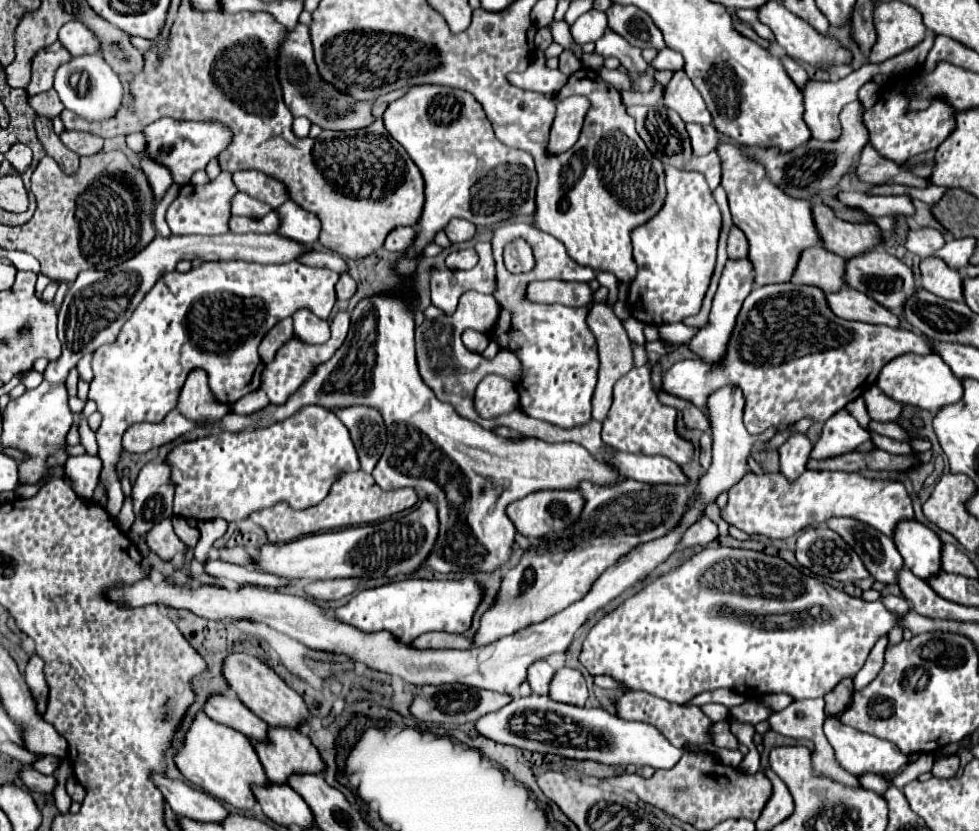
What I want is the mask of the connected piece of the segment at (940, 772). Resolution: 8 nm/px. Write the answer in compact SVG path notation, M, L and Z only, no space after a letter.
M935 753L935 763L933 763L933 769L931 769L931 773L935 777L941 777L941 779L955 777L957 769L959 769L959 755L941 757L941 753Z

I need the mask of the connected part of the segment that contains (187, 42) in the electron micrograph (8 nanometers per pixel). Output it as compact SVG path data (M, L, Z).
M185 7L179 9L177 17L175 17L175 23L171 25L169 29L169 43L167 43L167 53L161 57L161 55L155 55L155 53L145 53L145 67L139 75L135 75L131 79L131 85L129 85L129 91L131 91L131 105L121 105L117 109L117 113L109 119L109 121L85 121L83 117L79 115L73 115L71 111L63 111L61 113L61 119L65 123L65 127L71 127L71 129L83 129L83 131L89 131L89 133L95 133L99 137L115 137L115 135L129 135L129 133L135 133L135 131L141 131L145 129L149 123L161 119L161 117L173 117L173 119L179 119L179 121L215 121L215 123L223 123L231 133L233 133L233 139L231 143L227 145L227 149L217 157L219 165L221 165L221 171L229 171L229 173L235 173L235 171L241 171L241 169L255 169L255 171L261 171L277 181L281 181L289 193L289 199L295 201L299 207L303 207L305 211L309 213L315 213L321 221L321 235L319 235L319 243L335 253L339 253L341 257L347 257L347 259L363 259L363 257L369 257L371 253L375 253L379 247L383 247L385 243L385 237L395 229L395 227L401 227L401 225L409 225L409 227L415 227L417 221L421 219L421 213L423 213L423 203L425 203L425 181L423 181L423 175L421 171L417 169L417 165L411 161L411 157L405 153L405 149L387 133L385 125L381 119L377 119L373 125L365 127L365 129L359 129L359 131L323 131L323 143L319 139L311 139L311 137L305 137L305 139L297 139L291 131L291 113L289 109L285 107L283 103L283 97L281 97L281 87L279 87L279 79L277 79L277 49L279 49L279 43L283 41L285 37L285 27L281 23L277 23L271 15L263 15L263 13L237 13L237 15L217 15L217 13L193 13L191 9L187 11Z

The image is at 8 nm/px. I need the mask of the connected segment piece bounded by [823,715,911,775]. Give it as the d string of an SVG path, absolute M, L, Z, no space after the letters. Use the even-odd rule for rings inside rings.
M829 715L829 717L825 719L823 731L825 731L829 743L833 745L835 757L837 757L837 761L841 763L841 767L847 769L847 771L853 773L853 775L861 775L861 773L865 773L865 771L873 771L873 773L877 773L877 775L881 775L881 773L891 773L891 771L893 771L893 775L895 775L897 771L901 771L901 767L905 767L905 765L909 763L909 757L911 757L911 755L901 753L893 743L881 741L881 739L877 739L877 737L873 737L873 735L867 735L867 733L861 733L861 731L857 731L857 729L853 729L853 727L847 727L847 725L843 725L837 717L831 717L831 715Z

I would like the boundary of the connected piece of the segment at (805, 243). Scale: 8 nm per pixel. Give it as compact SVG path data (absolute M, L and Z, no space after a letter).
M719 141L717 155L721 159L721 185L727 191L729 207L735 225L745 233L749 241L749 261L753 265L755 287L771 283L787 283L797 267L801 249L821 245L817 231L813 229L813 215L809 213L809 201L793 199L783 193L767 177L765 167L743 153L735 143Z

